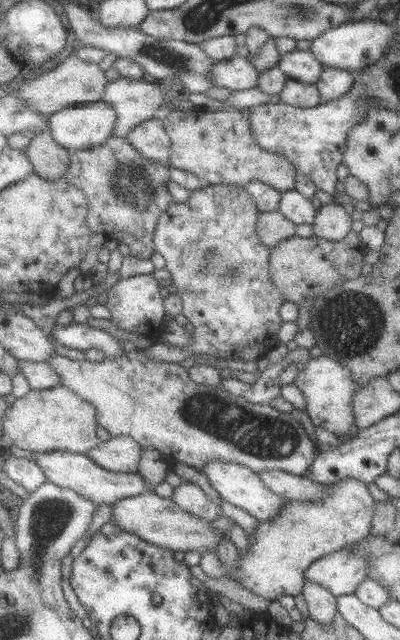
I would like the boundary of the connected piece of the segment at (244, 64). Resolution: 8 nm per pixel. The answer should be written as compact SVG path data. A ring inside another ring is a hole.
M238 55L230 60L221 60L213 72L213 81L217 86L230 90L250 90L258 88L263 72L256 66L253 56Z

